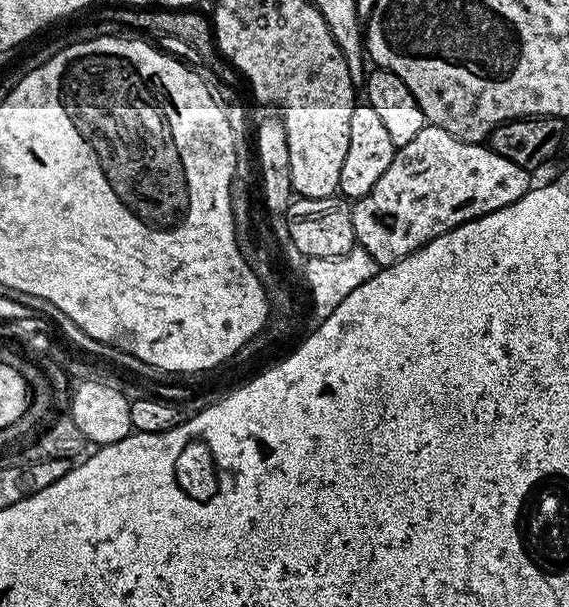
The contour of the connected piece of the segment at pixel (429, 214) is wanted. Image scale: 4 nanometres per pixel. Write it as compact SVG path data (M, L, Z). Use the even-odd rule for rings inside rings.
M426 126L415 134L415 138L411 138L411 142L407 142L407 146L397 149L383 178L371 186L371 194L359 198L352 205L357 244L375 258L378 266L394 264L469 220L478 220L480 216L491 214L503 206L511 206L511 202L529 192L529 176L530 169L507 162L507 158L495 154L484 143L461 140L442 128Z

